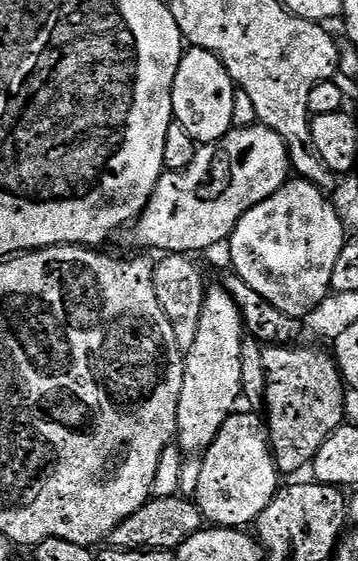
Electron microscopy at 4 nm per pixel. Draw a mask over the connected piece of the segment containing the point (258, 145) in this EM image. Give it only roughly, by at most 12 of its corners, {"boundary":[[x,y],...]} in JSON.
{"boundary":[[232,127],[164,171],[135,240],[196,254],[292,175],[285,142]]}

